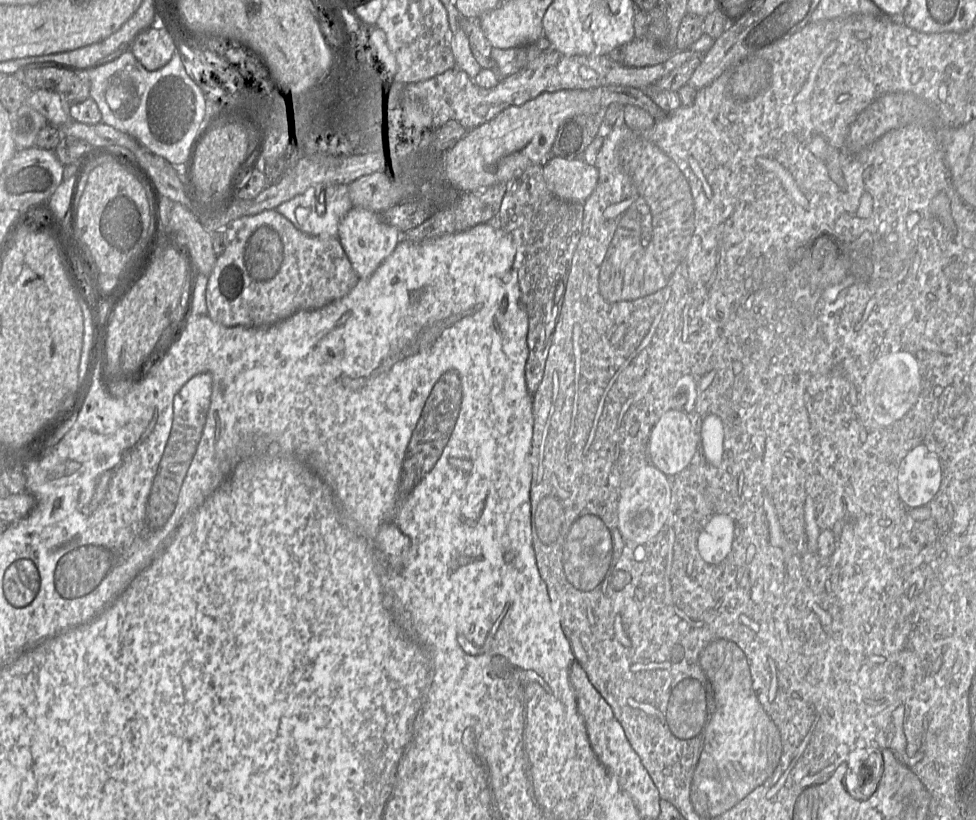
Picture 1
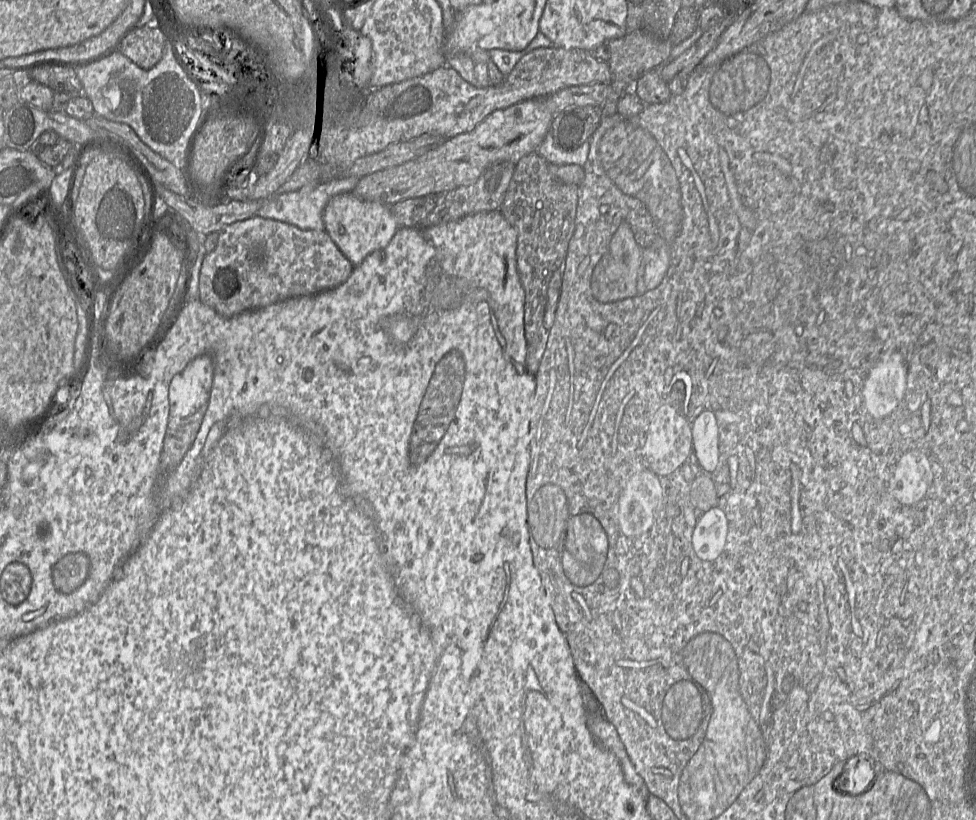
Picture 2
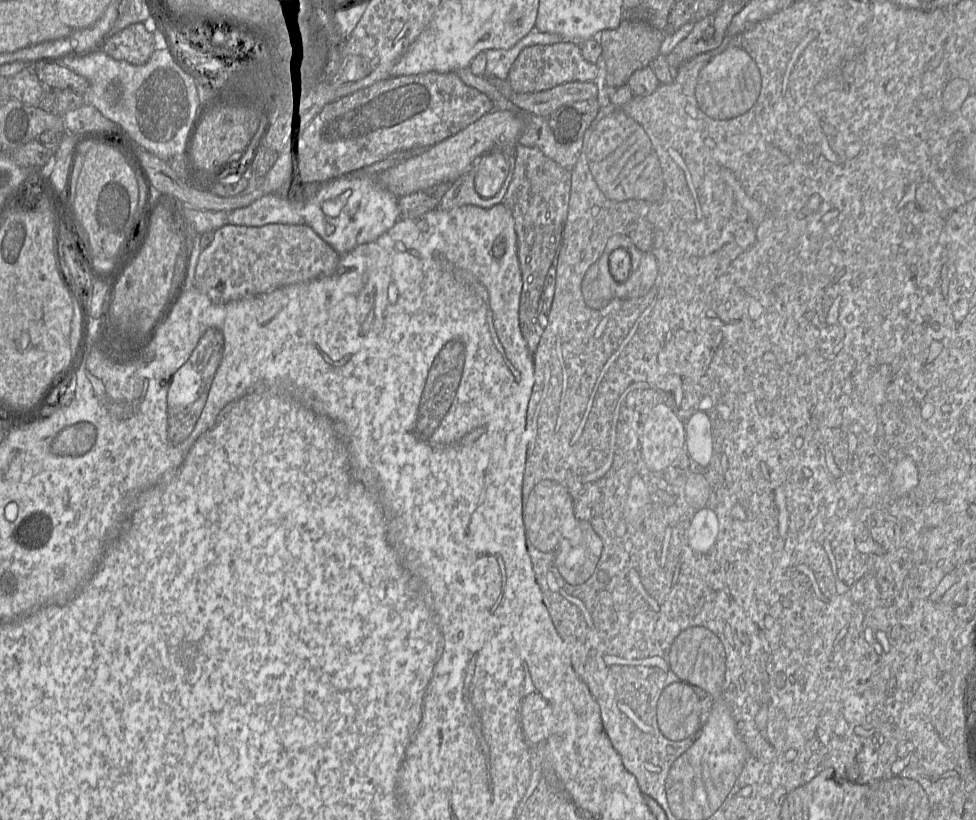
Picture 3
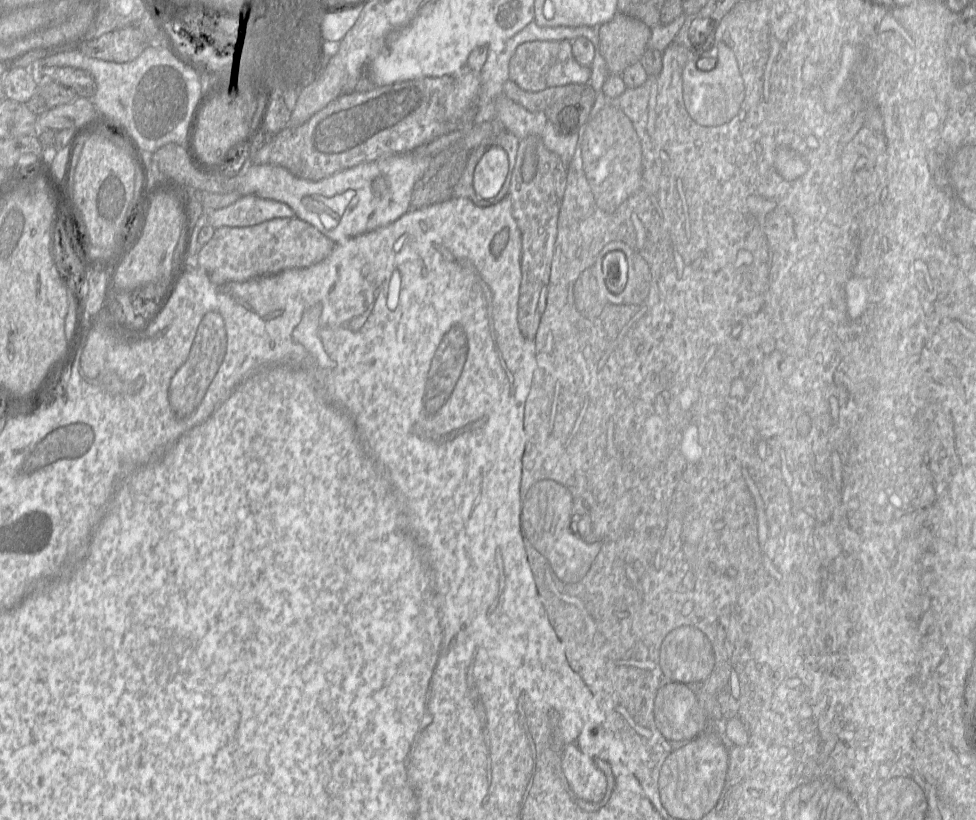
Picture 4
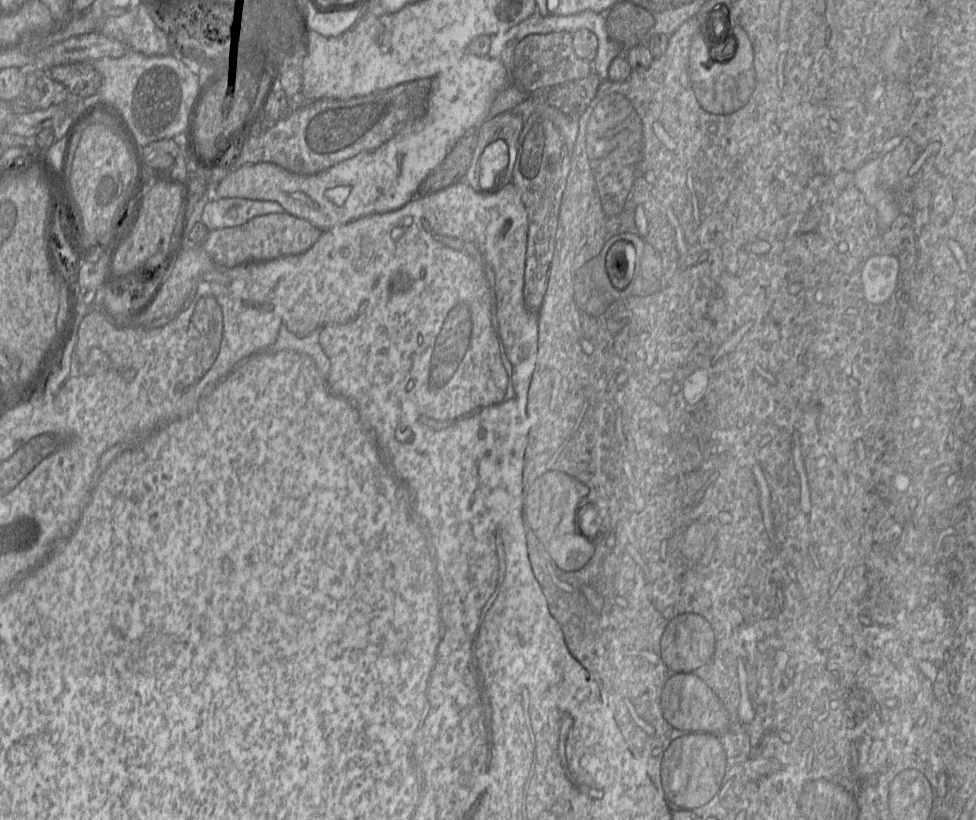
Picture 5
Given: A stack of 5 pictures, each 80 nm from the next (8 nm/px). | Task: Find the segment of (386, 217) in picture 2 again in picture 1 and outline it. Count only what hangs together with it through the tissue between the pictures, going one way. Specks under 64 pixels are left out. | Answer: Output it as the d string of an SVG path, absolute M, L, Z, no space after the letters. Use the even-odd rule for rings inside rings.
M353 207L341 220L337 238L357 276L363 279L371 276L381 263L392 254L402 239L402 234L401 230L386 223L379 213Z

